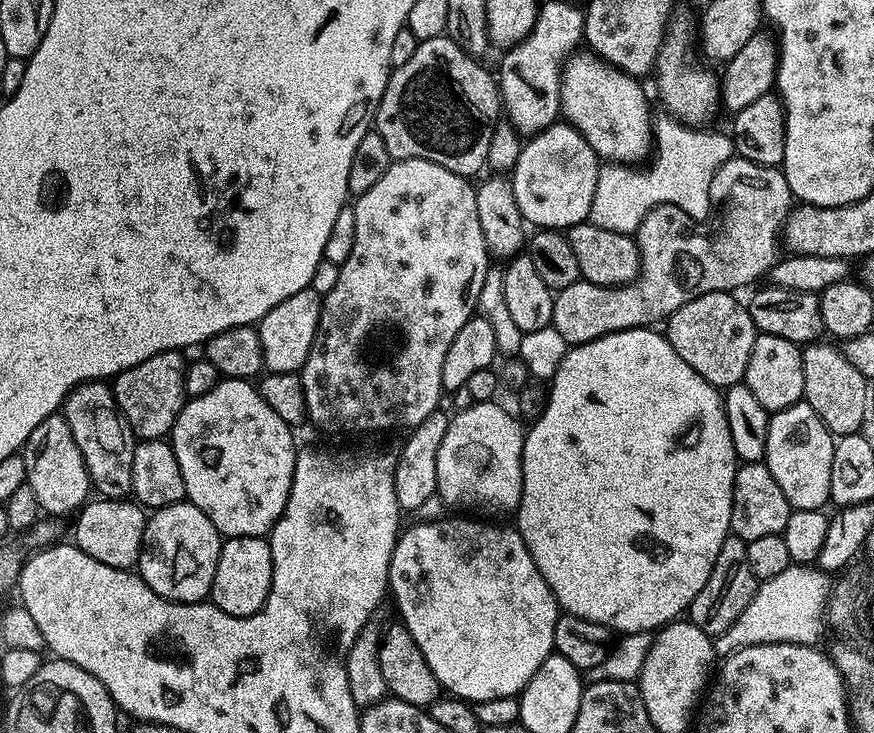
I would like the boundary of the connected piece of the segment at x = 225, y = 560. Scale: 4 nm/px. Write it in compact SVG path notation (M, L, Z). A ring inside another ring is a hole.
M230 536L220 545L211 603L231 616L249 616L263 608L272 589L272 546L263 536Z

